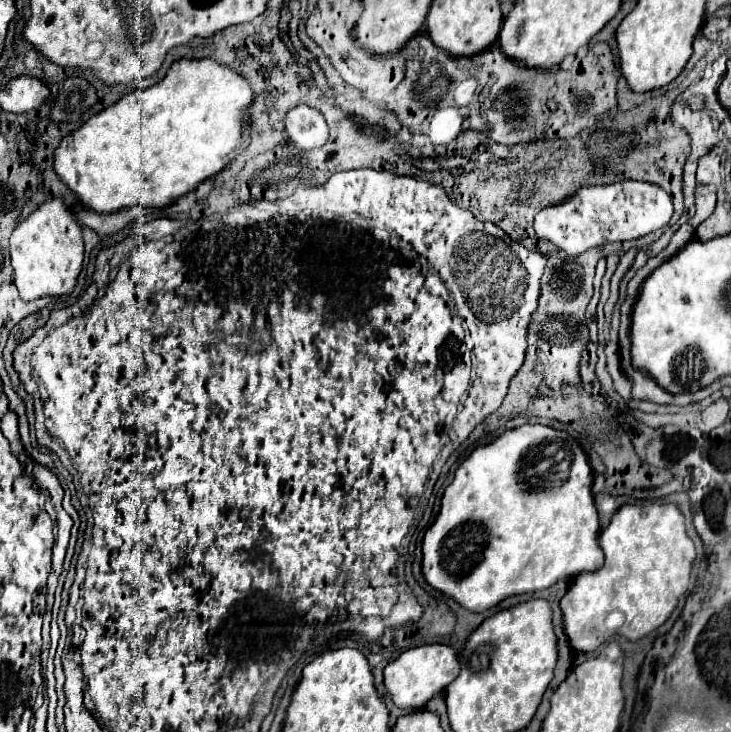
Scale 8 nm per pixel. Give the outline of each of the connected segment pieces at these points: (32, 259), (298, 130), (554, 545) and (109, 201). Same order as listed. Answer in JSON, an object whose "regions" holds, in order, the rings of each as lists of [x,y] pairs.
{"regions":[[[[53,199],[45,201],[33,215],[29,215],[17,229],[11,233],[11,267],[13,267],[13,283],[21,293],[23,301],[33,301],[45,295],[67,295],[73,291],[77,283],[77,275],[81,271],[83,263],[83,235],[81,235],[81,225],[75,221],[75,217],[67,211],[63,205],[63,199]]],[[[303,103],[287,111],[285,133],[287,133],[287,143],[303,151],[323,147],[329,139],[329,127],[325,123],[325,117],[317,109]]],[[[521,425],[521,427],[515,427],[511,431],[505,431],[493,443],[479,445],[457,467],[451,485],[443,493],[439,515],[437,515],[435,523],[429,527],[429,531],[423,537],[421,571],[423,571],[425,581],[433,589],[437,589],[443,595],[455,599],[463,609],[473,611],[473,613],[481,613],[485,609],[495,607],[505,597],[521,595],[521,593],[533,593],[533,591],[539,591],[539,589],[547,589],[553,583],[557,583],[559,579],[569,579],[569,577],[575,577],[575,575],[585,573],[585,571],[597,571],[597,569],[601,569],[601,565],[603,565],[603,553],[601,553],[601,547],[597,545],[599,517],[597,517],[597,509],[595,509],[595,503],[593,503],[591,485],[593,485],[593,471],[591,471],[591,465],[587,461],[587,455],[579,447],[579,443],[569,433],[565,433],[565,431],[557,431],[557,429],[551,429],[551,427],[545,427],[545,425]]],[[[179,59],[161,83],[123,95],[117,103],[95,113],[75,129],[71,143],[61,143],[55,149],[55,171],[81,203],[97,213],[113,213],[131,205],[167,207],[197,189],[199,183],[223,171],[245,149],[251,103],[253,93],[249,83],[233,69],[209,59]]]]}

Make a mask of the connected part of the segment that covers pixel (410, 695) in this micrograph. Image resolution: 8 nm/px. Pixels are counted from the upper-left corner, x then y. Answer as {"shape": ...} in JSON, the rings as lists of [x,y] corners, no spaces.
{"shape":[[[433,643],[407,649],[385,667],[385,687],[391,701],[401,709],[423,709],[437,693],[441,693],[459,675],[459,661],[449,645]]]}

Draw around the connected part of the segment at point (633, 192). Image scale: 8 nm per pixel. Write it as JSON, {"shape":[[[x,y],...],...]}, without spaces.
{"shape":[[[619,181],[613,185],[583,187],[567,201],[541,209],[535,215],[533,229],[539,239],[555,243],[567,255],[581,255],[583,251],[605,243],[639,239],[659,227],[669,225],[671,215],[671,197],[659,185],[645,181]]]}

